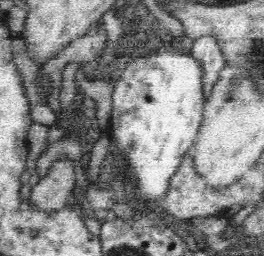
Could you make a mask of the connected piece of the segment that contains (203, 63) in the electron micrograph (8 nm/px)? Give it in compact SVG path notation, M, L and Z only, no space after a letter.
M200 37L193 41L191 56L203 69L203 93L208 99L211 95L212 87L220 79L220 73L226 66L225 59L221 53L220 46L217 45L214 37Z

